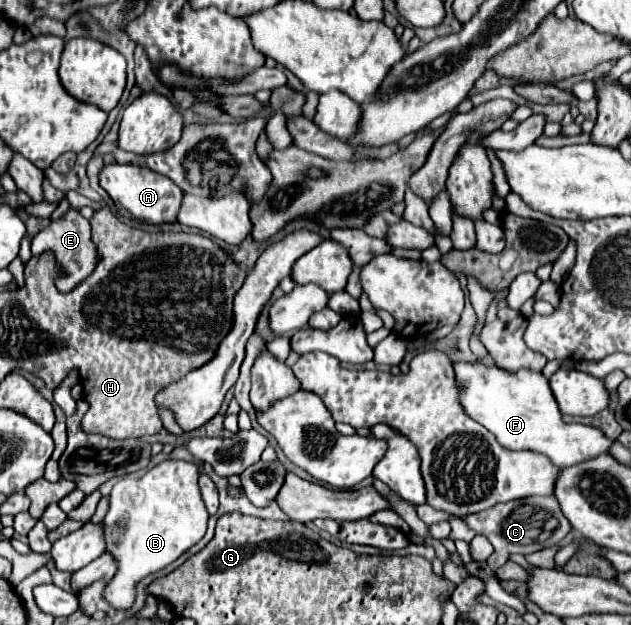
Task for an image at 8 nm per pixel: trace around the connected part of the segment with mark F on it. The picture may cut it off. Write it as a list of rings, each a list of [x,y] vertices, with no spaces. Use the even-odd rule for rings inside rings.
[[[455,361],[453,367],[457,397],[465,415],[489,429],[503,447],[543,453],[557,467],[577,465],[609,451],[611,439],[607,439],[599,429],[581,423],[565,423],[561,419],[549,381],[541,371],[519,369],[509,373],[497,365],[485,365],[483,361]]]

